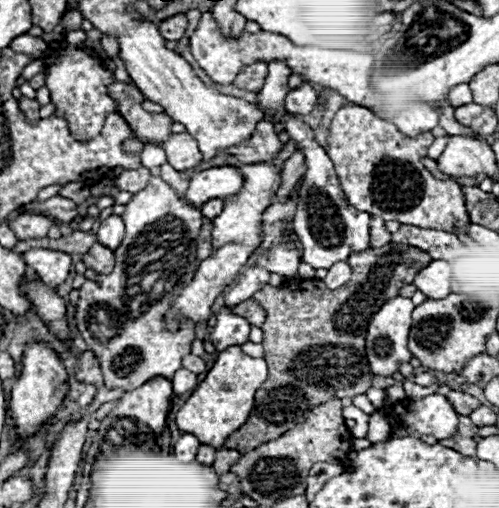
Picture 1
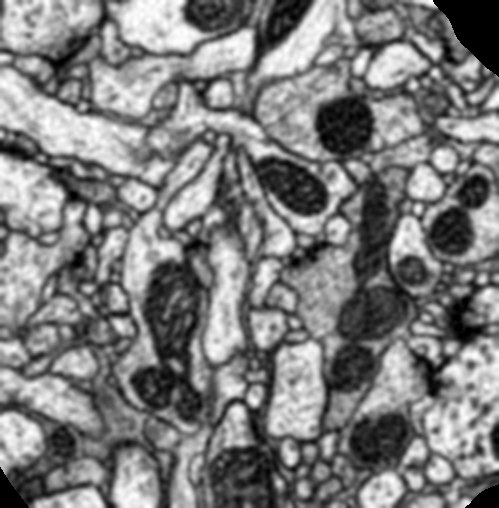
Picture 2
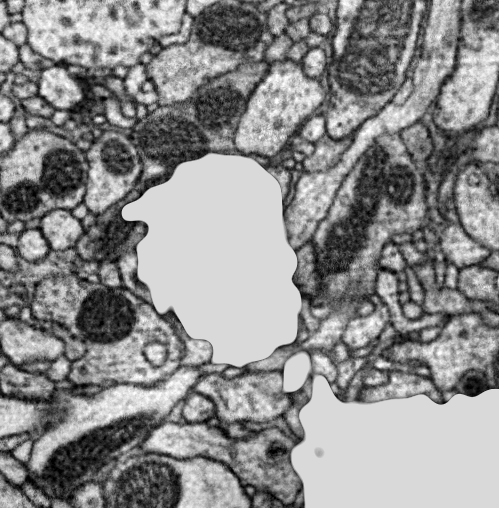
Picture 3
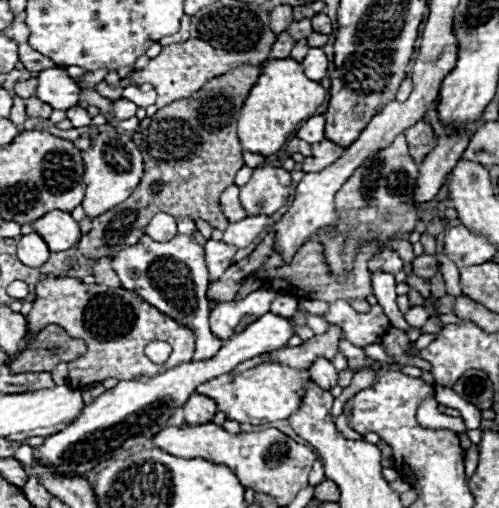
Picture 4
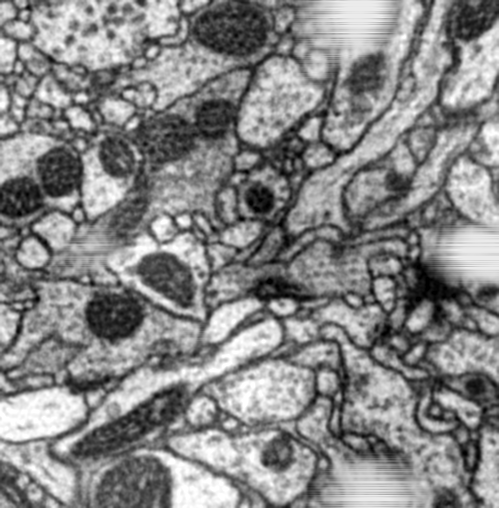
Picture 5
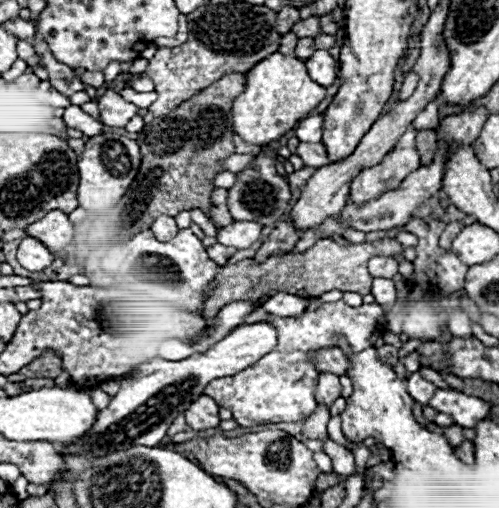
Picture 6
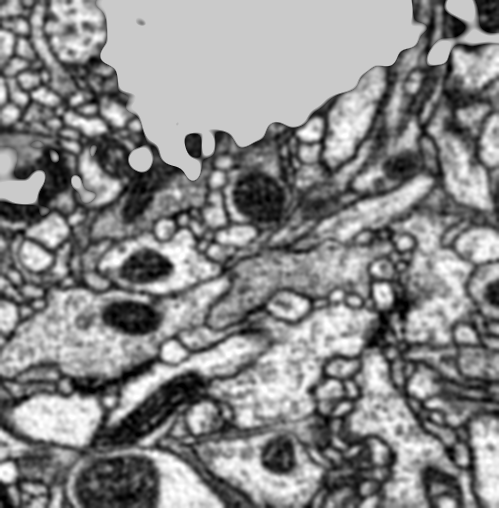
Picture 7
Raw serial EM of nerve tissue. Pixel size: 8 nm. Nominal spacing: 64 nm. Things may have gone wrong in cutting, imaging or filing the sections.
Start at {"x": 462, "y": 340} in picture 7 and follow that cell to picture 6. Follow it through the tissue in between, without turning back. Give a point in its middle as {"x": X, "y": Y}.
{"x": 461, "y": 327}

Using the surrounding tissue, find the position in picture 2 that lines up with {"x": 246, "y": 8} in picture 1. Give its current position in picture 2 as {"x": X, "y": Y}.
{"x": 126, "y": 42}

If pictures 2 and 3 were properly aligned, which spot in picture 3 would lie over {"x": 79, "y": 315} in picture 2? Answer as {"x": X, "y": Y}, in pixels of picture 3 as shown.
{"x": 428, "y": 285}

